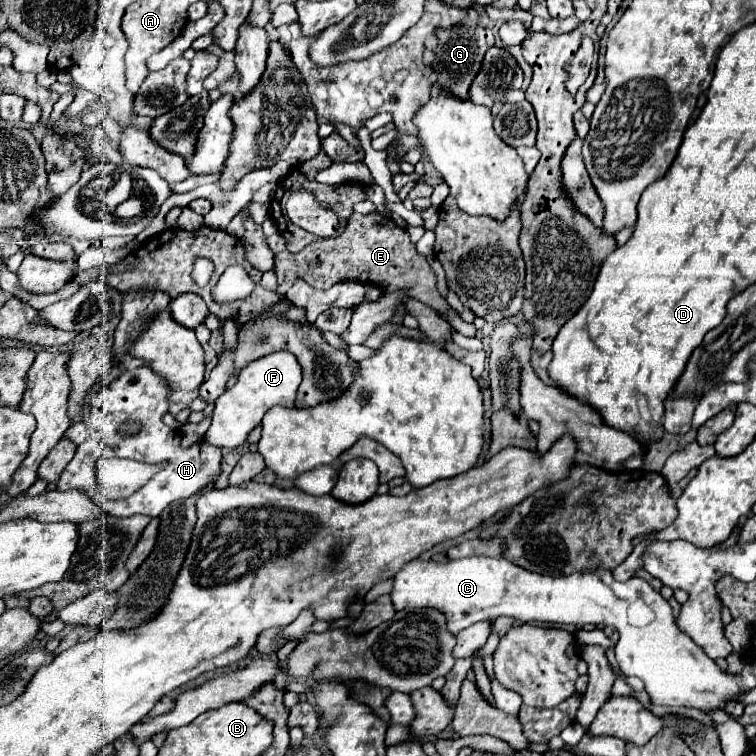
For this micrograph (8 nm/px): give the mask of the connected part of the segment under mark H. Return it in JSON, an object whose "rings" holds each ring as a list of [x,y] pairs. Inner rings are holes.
{"rings":[[[139,367],[133,371],[125,371],[121,377],[117,377],[113,383],[103,387],[91,400],[91,435],[77,447],[75,457],[69,461],[65,471],[61,473],[57,481],[57,489],[81,489],[85,495],[89,495],[95,503],[101,505],[105,515],[115,517],[131,517],[137,513],[159,517],[163,509],[179,499],[187,499],[195,495],[199,489],[207,487],[209,483],[217,481],[221,473],[221,457],[223,451],[219,447],[213,447],[205,443],[205,453],[201,453],[201,445],[191,445],[189,449],[181,447],[181,433],[167,427],[161,417],[169,409],[167,399],[167,385],[165,379],[159,377],[149,367]],[[123,423],[139,423],[141,431],[133,437],[121,437],[117,433],[117,427]],[[99,457],[128,458],[151,465],[165,463],[165,477],[151,477],[147,485],[143,485],[137,493],[133,493],[129,499],[123,501],[107,501],[99,489],[95,479],[95,463]]]}

